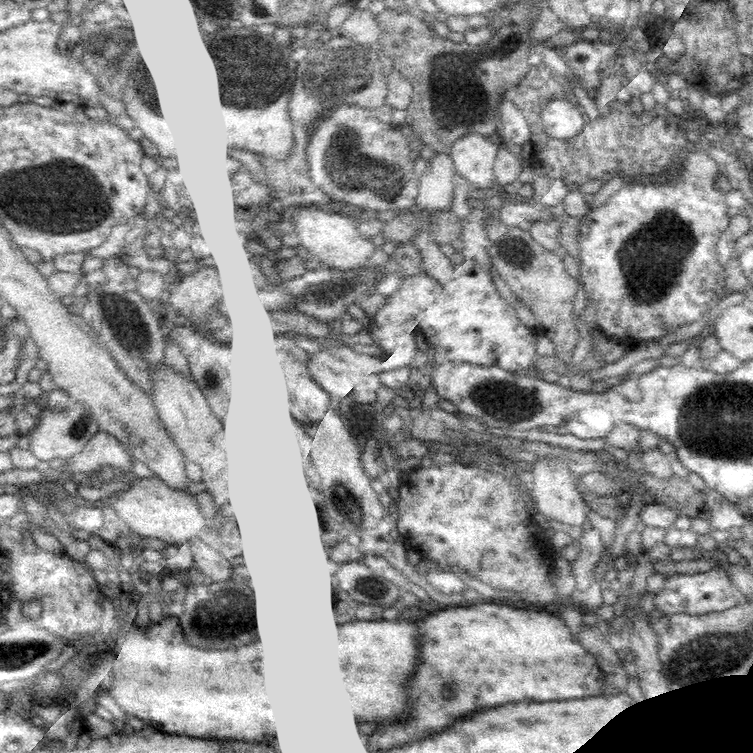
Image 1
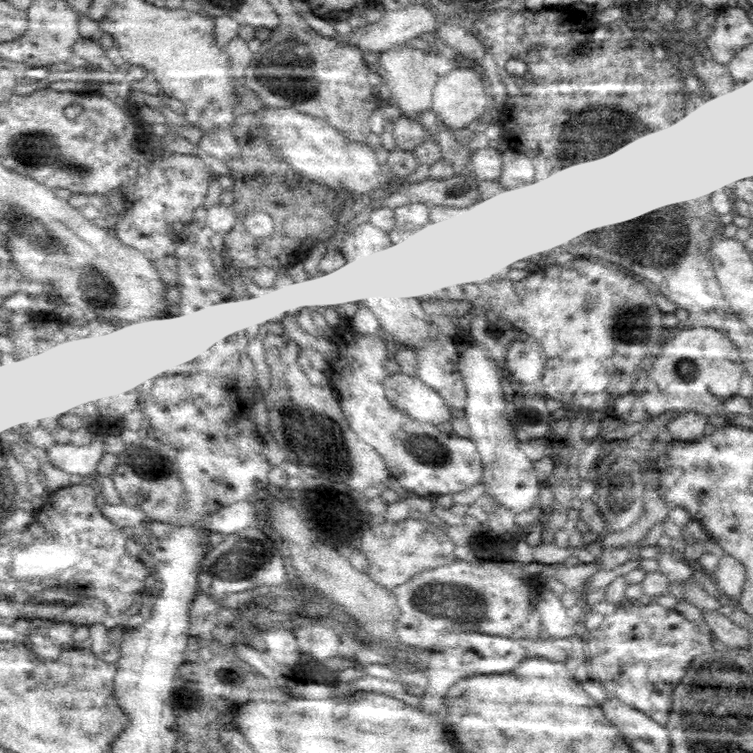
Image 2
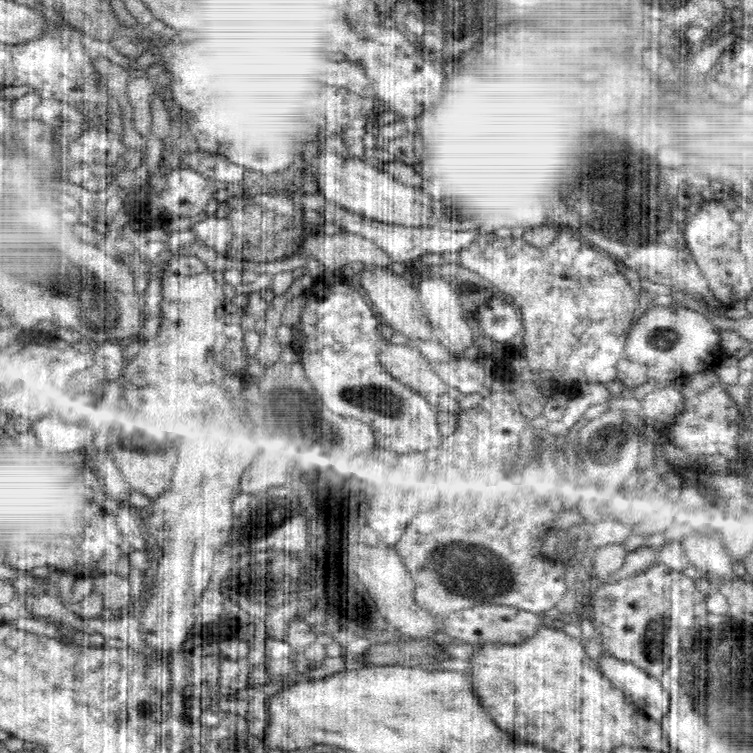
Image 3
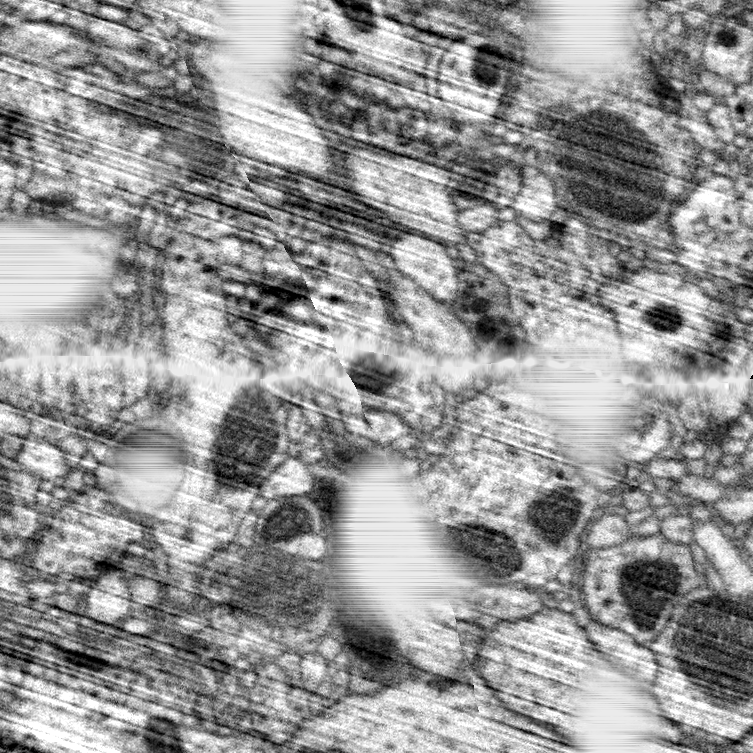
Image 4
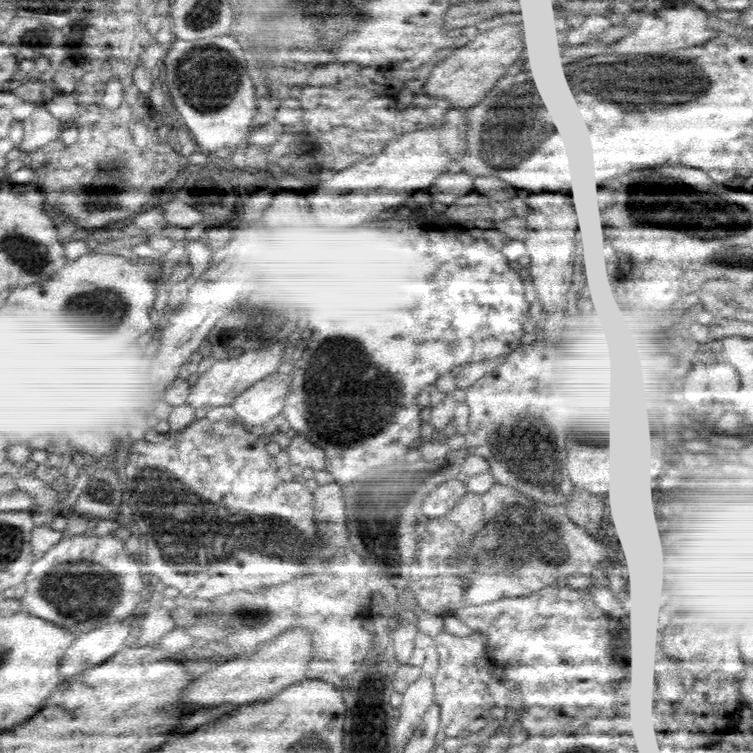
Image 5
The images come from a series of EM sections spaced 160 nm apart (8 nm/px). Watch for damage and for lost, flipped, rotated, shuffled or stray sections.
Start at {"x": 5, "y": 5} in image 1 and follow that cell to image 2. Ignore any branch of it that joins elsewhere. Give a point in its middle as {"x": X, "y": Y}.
{"x": 52, "y": 26}

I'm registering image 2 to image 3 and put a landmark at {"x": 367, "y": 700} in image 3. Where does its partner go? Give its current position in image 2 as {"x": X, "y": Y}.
{"x": 364, "y": 727}

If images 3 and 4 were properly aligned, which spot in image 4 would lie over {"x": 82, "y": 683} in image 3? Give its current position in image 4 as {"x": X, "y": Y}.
{"x": 85, "y": 699}

